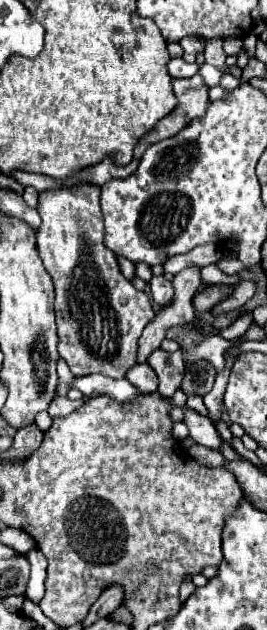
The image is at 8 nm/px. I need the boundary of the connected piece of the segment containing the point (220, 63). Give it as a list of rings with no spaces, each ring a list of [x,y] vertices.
[[[222,39],[206,40],[206,49],[204,49],[205,63],[216,65],[222,73],[230,73],[234,77],[242,77],[242,69],[238,67],[226,67],[224,65],[224,49]]]

